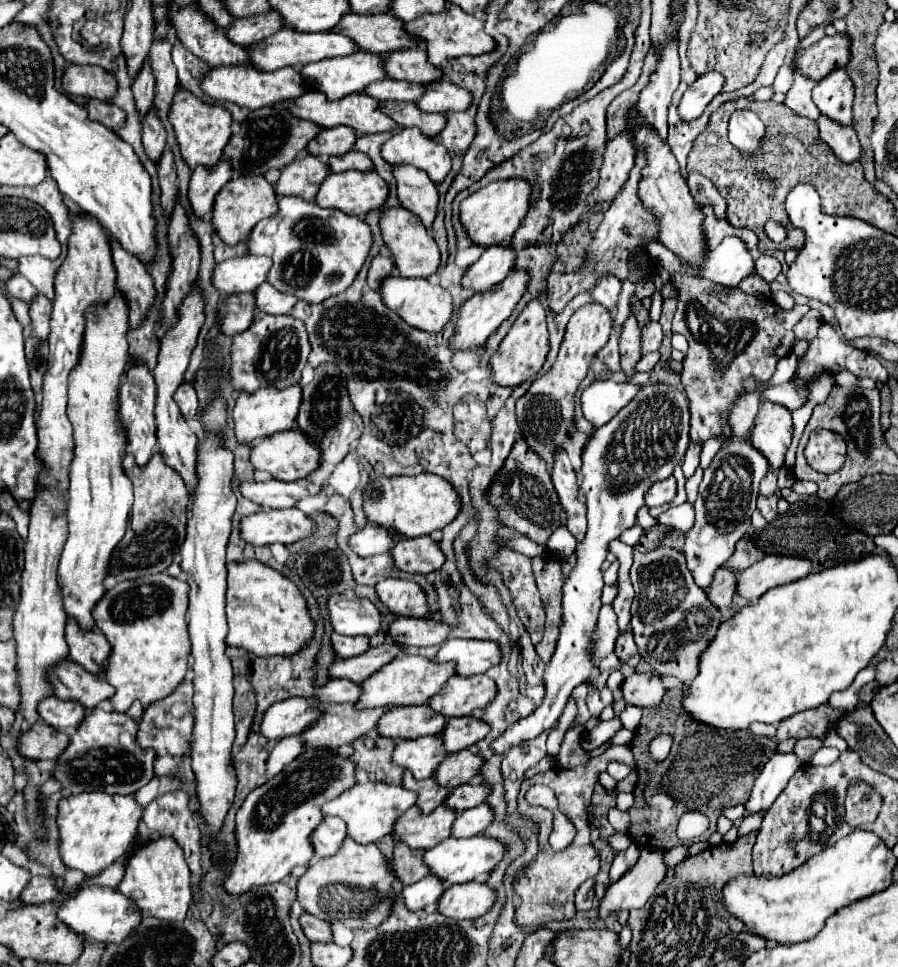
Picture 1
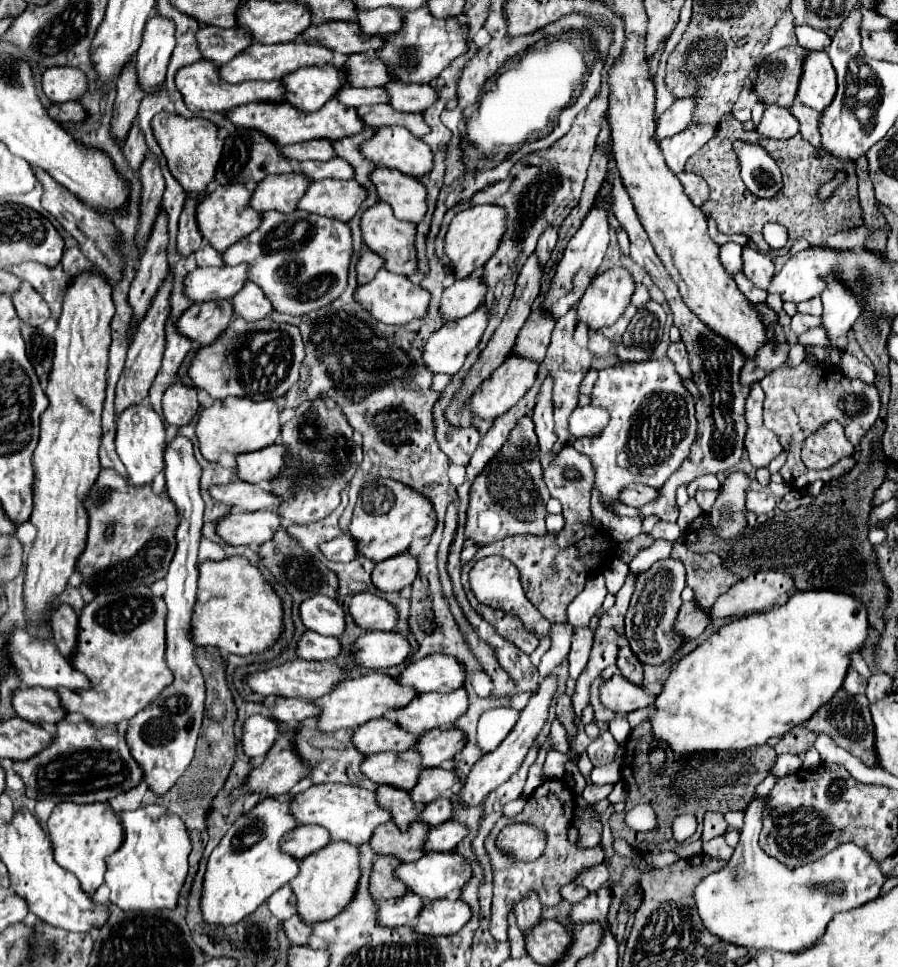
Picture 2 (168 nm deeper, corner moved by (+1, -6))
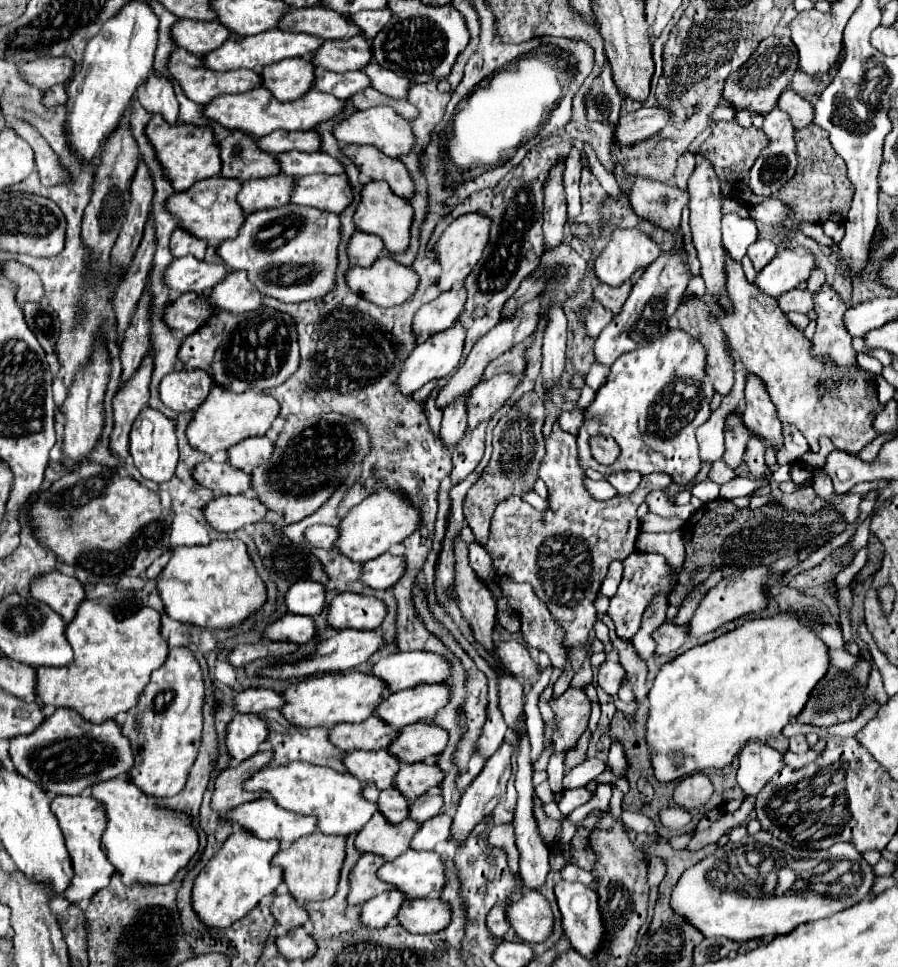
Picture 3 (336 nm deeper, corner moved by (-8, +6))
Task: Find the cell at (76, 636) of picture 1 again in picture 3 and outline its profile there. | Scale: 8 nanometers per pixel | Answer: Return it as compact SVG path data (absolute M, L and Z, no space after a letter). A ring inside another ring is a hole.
M60 571L38 577L38 581L34 581L34 585L30 587L30 595L60 613L64 617L64 623L70 623L74 619L80 601L86 597L84 587L76 577L62 575Z

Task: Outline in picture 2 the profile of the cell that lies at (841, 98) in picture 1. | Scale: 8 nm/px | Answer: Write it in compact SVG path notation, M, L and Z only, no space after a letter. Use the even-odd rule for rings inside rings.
M811 51L803 63L803 75L797 91L799 101L821 111L829 101L833 101L833 93L837 93L837 79L827 53Z

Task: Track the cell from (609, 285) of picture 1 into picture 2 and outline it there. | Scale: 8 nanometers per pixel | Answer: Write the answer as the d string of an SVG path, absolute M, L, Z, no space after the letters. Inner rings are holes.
M603 185L591 211L587 213L587 217L583 219L583 225L581 229L571 237L565 253L563 253L563 259L559 261L559 267L557 267L557 273L553 277L553 283L547 291L547 299L545 299L545 309L551 311L553 317L561 317L565 315L571 307L575 307L585 289L589 287L589 281L593 281L593 277L599 273L599 267L601 267L601 261L603 261L603 255L609 247L609 229L611 229L611 215L613 215L613 209L609 209L613 201L609 201L609 185Z

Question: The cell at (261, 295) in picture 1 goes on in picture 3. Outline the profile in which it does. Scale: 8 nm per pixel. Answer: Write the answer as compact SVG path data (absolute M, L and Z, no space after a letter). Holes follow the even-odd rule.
M232 271L224 281L214 285L208 295L208 301L214 313L228 311L240 315L244 311L260 309L262 293L248 281L246 271Z

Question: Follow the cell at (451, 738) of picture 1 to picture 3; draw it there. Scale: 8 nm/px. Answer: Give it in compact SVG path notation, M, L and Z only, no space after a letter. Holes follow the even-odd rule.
M414 723L400 729L398 737L388 745L388 753L398 757L402 763L418 763L430 755L444 751L448 743L448 733L430 723Z

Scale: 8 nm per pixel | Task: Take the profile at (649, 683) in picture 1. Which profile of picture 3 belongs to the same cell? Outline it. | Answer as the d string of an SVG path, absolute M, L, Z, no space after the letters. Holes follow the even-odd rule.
M606 659L606 661L600 665L600 669L598 669L598 685L600 685L608 695L616 697L624 675L626 675L626 671L624 671L624 667L622 667L618 661Z

